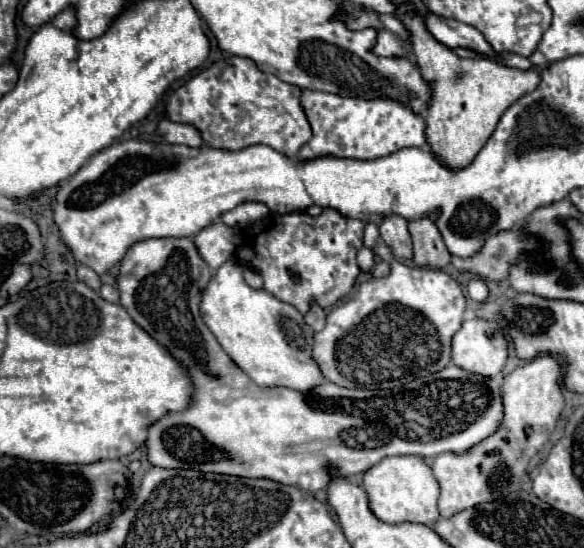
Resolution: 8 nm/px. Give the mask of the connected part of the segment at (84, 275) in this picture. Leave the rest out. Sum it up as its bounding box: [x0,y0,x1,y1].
[78,266,102,290]

